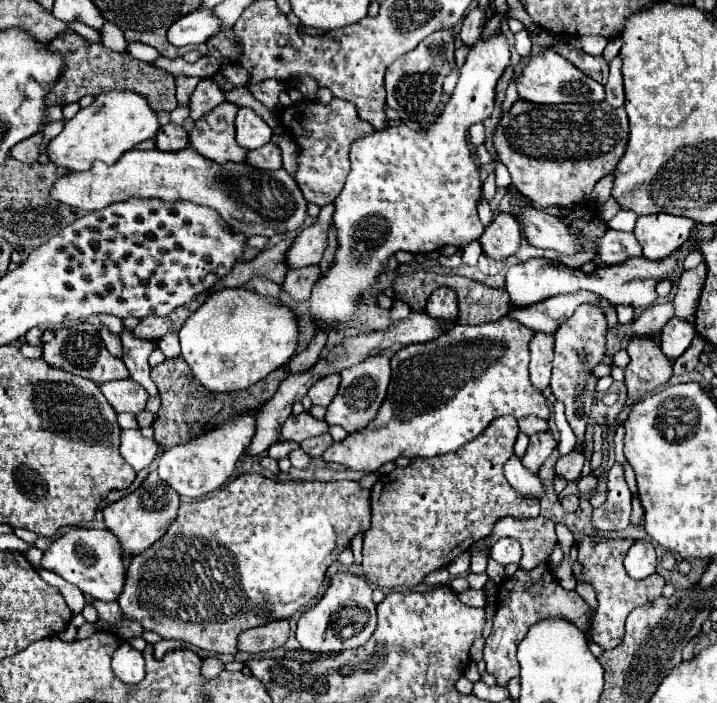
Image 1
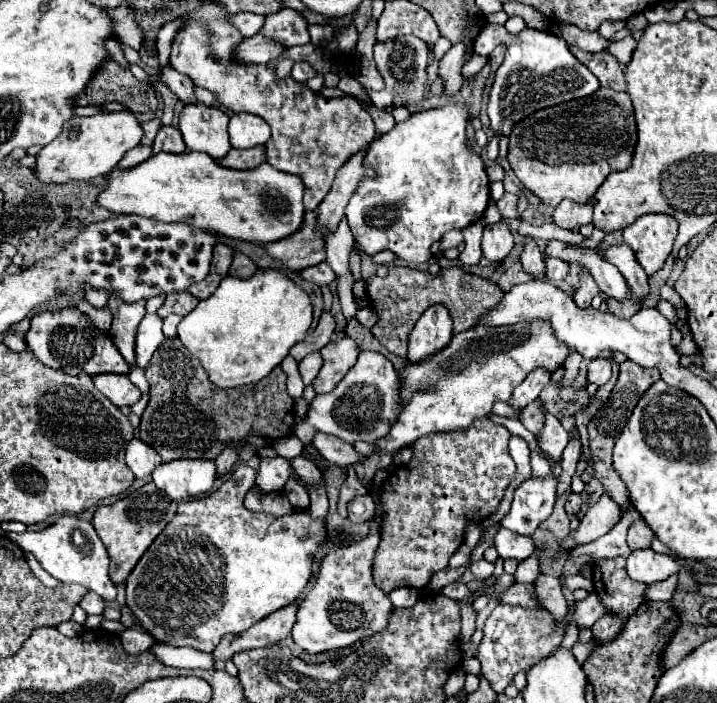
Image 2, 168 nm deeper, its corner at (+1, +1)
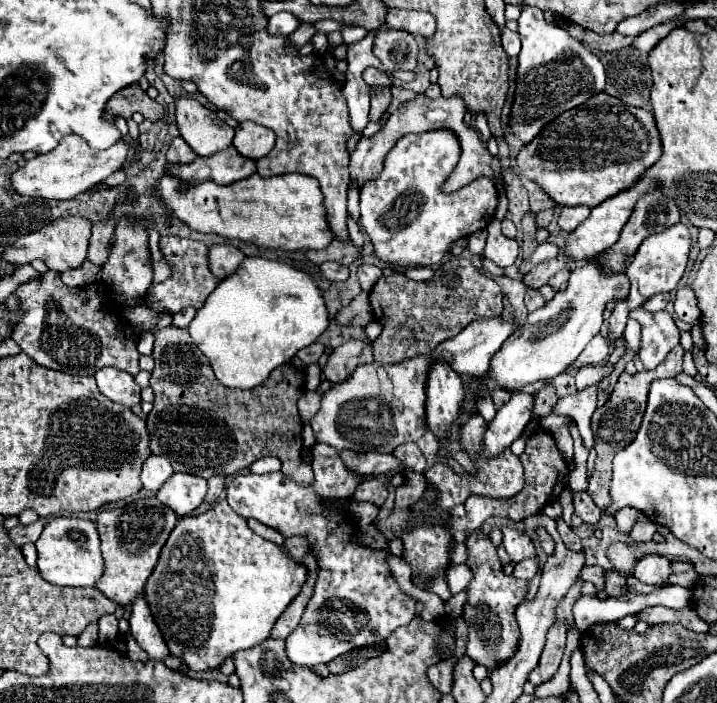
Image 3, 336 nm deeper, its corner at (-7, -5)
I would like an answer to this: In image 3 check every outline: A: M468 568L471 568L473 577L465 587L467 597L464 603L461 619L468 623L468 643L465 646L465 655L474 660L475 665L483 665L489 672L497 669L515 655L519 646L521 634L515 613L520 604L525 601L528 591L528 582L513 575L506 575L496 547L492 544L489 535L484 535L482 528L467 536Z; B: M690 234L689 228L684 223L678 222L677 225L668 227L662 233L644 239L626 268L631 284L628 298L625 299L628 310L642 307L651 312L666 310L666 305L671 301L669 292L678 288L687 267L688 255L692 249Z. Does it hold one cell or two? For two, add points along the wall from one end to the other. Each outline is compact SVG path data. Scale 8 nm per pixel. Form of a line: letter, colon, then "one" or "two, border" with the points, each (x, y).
A: one
B: two, border (668, 292), (654, 294), (643, 306)

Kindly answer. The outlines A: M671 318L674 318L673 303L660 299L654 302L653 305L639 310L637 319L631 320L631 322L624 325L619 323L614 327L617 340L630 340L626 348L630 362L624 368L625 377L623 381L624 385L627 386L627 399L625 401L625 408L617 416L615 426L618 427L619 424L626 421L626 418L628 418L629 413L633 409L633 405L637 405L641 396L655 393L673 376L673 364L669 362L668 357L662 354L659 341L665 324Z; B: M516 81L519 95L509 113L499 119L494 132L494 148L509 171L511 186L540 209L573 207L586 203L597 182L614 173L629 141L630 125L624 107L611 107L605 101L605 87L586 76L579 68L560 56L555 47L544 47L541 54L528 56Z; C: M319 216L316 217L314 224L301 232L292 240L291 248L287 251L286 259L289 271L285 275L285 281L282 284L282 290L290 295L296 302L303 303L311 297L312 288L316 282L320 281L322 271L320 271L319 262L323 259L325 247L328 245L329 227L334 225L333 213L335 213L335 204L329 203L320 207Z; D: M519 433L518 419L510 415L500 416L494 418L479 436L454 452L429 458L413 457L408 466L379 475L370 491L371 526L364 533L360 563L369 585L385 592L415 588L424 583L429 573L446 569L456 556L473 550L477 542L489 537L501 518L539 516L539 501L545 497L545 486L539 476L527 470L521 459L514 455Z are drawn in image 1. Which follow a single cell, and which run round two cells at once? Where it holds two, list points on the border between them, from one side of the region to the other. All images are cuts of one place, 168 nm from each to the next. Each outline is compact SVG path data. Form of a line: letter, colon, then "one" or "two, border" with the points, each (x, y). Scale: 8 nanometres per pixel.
A: two, border (658, 340), (634, 337), (631, 341)
B: two, border (519, 99), (546, 104), (604, 100)
C: two, border (318, 264), (292, 267), (290, 269)
D: two, border (514, 455), (503, 466), (506, 482), (519, 496), (538, 501)

